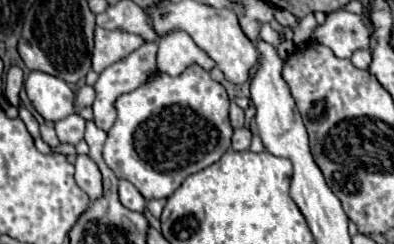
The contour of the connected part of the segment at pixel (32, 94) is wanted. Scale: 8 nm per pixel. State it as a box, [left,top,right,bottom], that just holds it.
[25,71,75,121]

